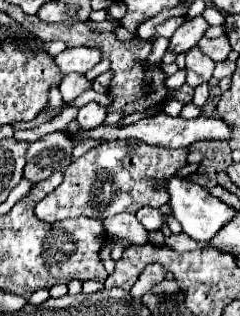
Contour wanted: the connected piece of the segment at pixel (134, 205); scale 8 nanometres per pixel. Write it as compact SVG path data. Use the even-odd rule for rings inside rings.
M139 140L103 142L69 164L63 184L35 206L35 216L53 224L57 220L77 216L95 216L105 220L121 212L135 214L143 206L161 208L169 200L169 192L155 188L153 180L169 180L169 176L187 164L187 154L189 148L169 150L149 146Z

